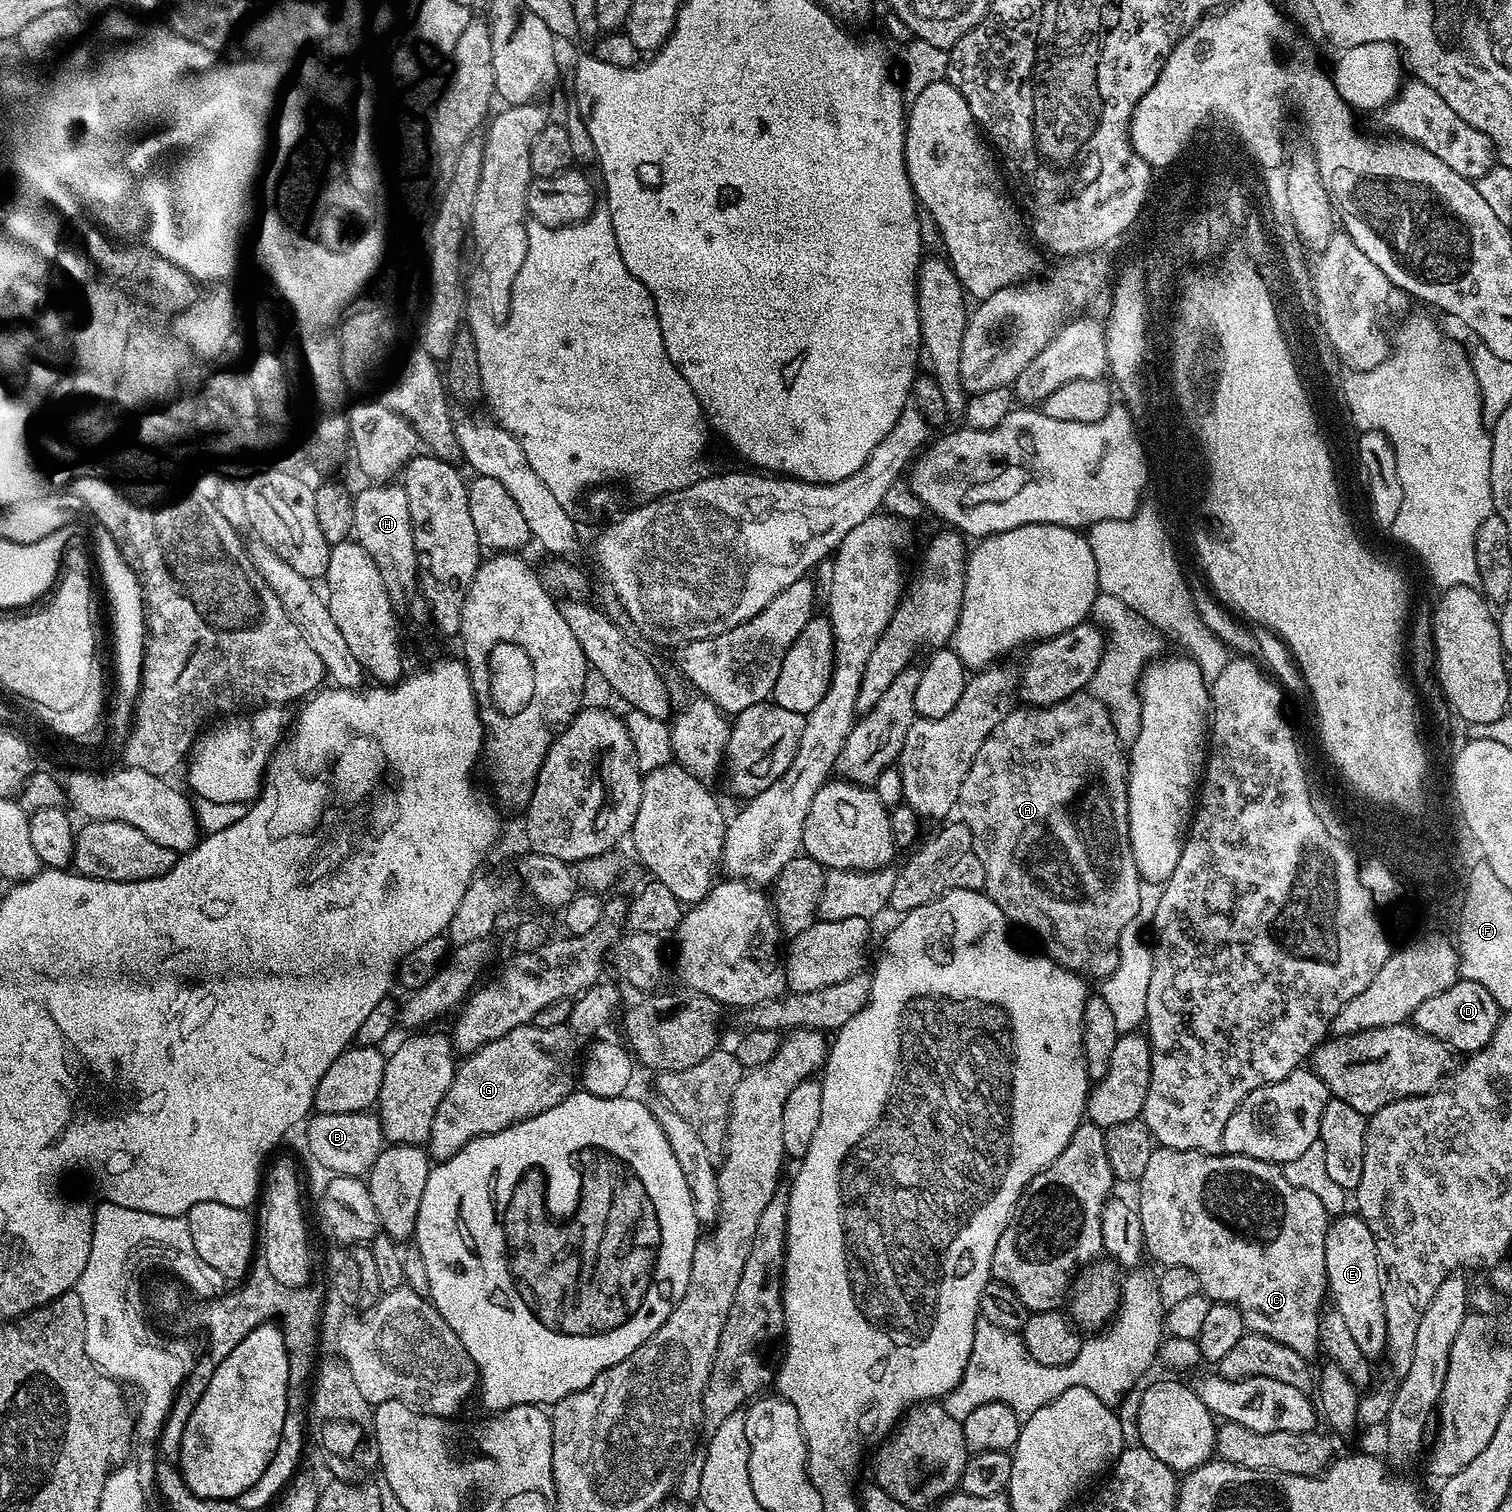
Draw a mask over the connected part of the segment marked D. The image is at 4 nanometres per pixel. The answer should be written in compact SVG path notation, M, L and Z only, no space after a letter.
M1461 978L1454 986L1450 986L1450 990L1442 990L1442 994L1426 998L1426 1002L1422 1002L1422 1006L1412 1012L1410 1020L1418 1030L1447 1044L1453 1053L1471 1054L1488 1045L1500 1024L1501 1015L1498 1002L1494 1002L1494 998L1481 984Z

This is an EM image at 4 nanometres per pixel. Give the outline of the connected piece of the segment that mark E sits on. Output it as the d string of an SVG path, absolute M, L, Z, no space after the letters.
M1340 1214L1329 1223L1328 1233L1326 1234L1326 1276L1328 1278L1328 1296L1331 1303L1338 1310L1338 1314L1342 1314L1342 1319L1346 1321L1346 1326L1350 1329L1350 1335L1354 1338L1354 1342L1358 1342L1358 1350L1362 1350L1365 1356L1375 1358L1375 1356L1383 1357L1388 1346L1388 1335L1386 1334L1386 1310L1384 1309L1384 1278L1378 1258L1378 1246L1374 1242L1374 1234L1370 1234L1370 1226L1366 1226L1366 1222L1358 1214Z

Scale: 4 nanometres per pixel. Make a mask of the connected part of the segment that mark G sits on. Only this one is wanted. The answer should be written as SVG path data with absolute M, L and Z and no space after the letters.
M530 1023L502 1034L502 1038L494 1038L494 1042L486 1042L486 1046L482 1046L477 1052L467 1053L459 1061L450 1082L450 1090L446 1090L446 1098L438 1102L438 1110L434 1114L434 1122L430 1125L426 1141L429 1157L436 1162L454 1158L454 1154L458 1154L458 1150L462 1150L462 1146L470 1141L509 1128L519 1120L542 1114L542 1110L550 1110L550 1106L558 1106L558 1102L571 1096L578 1084L576 1043L576 1033L567 1026L540 1028Z

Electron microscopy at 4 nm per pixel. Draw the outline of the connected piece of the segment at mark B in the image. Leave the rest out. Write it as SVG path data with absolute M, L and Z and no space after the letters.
M372 1110L346 1114L316 1112L307 1117L304 1130L309 1154L328 1171L328 1174L337 1176L367 1177L378 1154L386 1147L379 1115Z

